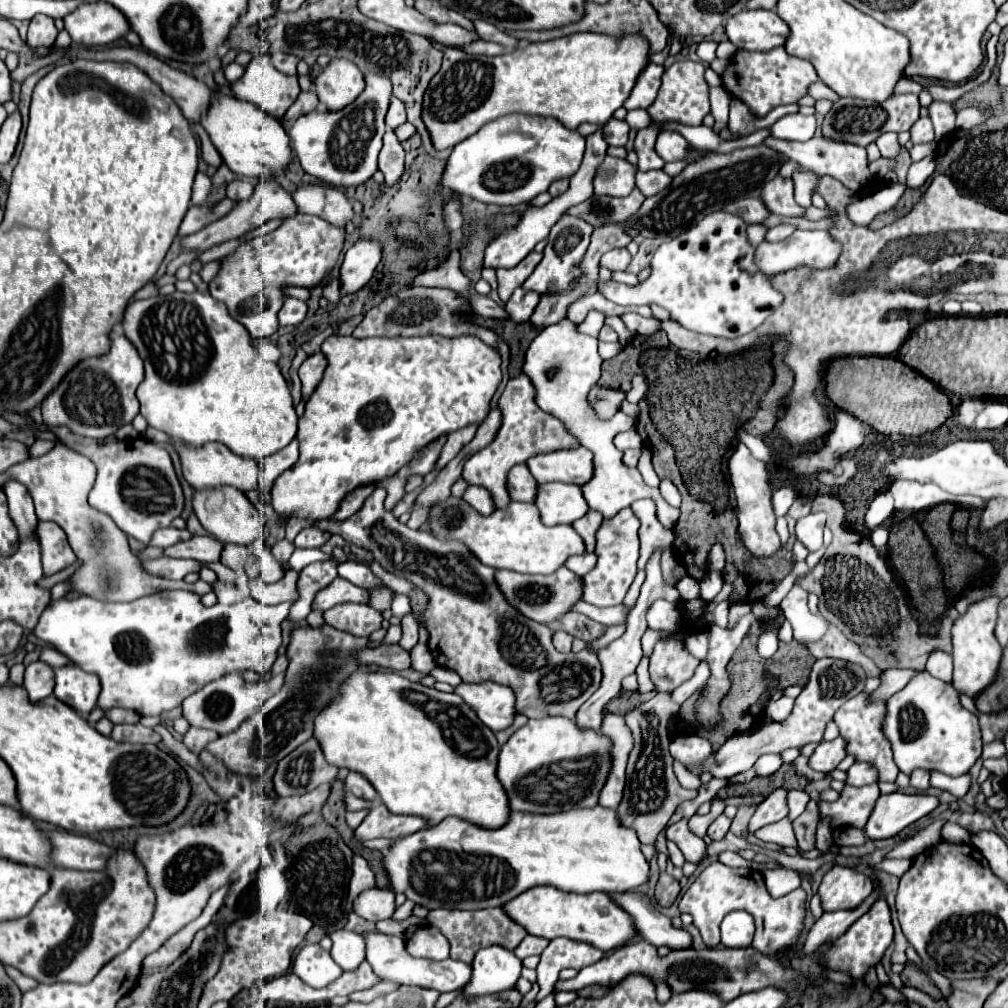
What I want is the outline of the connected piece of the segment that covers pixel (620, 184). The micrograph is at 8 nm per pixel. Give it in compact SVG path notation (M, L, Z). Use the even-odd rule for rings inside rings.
M606 157L604 163L596 171L594 193L596 195L626 197L636 189L634 175L636 175L636 165L628 163L626 159Z

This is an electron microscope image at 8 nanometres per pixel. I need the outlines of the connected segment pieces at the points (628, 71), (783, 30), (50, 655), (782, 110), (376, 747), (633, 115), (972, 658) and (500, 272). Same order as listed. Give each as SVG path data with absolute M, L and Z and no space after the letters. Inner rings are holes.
M574 33L546 43L528 43L526 47L514 49L512 53L504 53L500 57L470 55L460 49L446 47L442 67L432 77L424 93L422 121L430 133L436 151L458 145L466 137L474 135L482 125L510 113L554 117L570 129L578 129L578 125L584 121L604 125L614 115L614 111L624 105L636 83L638 73L646 67L646 63L648 41L644 41L640 35L628 35L620 41L600 33Z
M740 11L726 21L728 39L744 51L770 51L782 47L790 35L788 25L776 11Z
M46 647L46 649L42 651L40 661L46 663L46 665L50 665L50 667L60 667L60 665L66 665L66 663L68 663L68 659L66 659L64 655L60 655L58 651L52 651L50 647Z
M732 97L728 129L730 129L730 133L734 133L738 137L746 137L746 135L750 135L754 131L772 127L786 113L796 113L796 111L798 111L798 105L784 105L784 107L776 107L766 117L758 117L758 115L754 115L750 111L750 107L744 101L740 101L738 97Z
M358 671L342 685L340 699L334 701L332 705L328 705L316 717L316 721L314 721L314 737L320 741L320 747L322 747L324 757L326 757L328 763L332 763L336 767L348 767L352 771L362 773L374 785L374 789L382 797L382 801L388 807L388 811L392 811L396 815L426 817L426 827L438 825L438 821L444 821L448 815L454 815L458 819L470 821L474 825L482 825L484 829L498 829L510 819L510 813L512 813L510 801L506 801L506 789L502 787L502 783L498 783L498 775L496 775L500 745L498 745L494 733L476 717L476 713L456 693L442 693L442 691L436 691L434 687L424 687L420 683L412 683L412 681L404 679L404 677L398 677L396 673L378 673L378 671L376 673L364 673L364 671Z
M634 109L634 111L628 111L626 123L630 127L634 127L634 129L644 129L644 127L648 127L652 123L652 119L644 109Z
M988 597L968 607L966 615L958 617L952 629L952 657L954 657L954 677L952 685L958 693L964 695L978 695L982 689L990 687L990 681L998 675L998 665L1002 661L1002 645L994 637L994 625L998 619L998 597Z
M532 251L516 267L512 267L512 269L496 269L496 275L498 275L498 295L500 295L500 299L504 303L510 299L514 289L520 287L526 281L526 277L534 271L534 267L540 263L540 259L542 259L542 253Z

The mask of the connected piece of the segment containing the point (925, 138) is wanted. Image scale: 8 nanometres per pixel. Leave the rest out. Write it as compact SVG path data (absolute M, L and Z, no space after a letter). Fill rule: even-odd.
M920 117L920 121L914 123L914 127L910 129L912 135L912 143L920 145L920 143L932 143L934 141L934 127L932 121L928 117Z

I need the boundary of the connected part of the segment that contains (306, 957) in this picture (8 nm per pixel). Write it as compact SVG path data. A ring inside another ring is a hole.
M316 943L304 945L294 961L294 973L314 989L326 987L336 981L344 971L332 961L328 951L322 951Z

